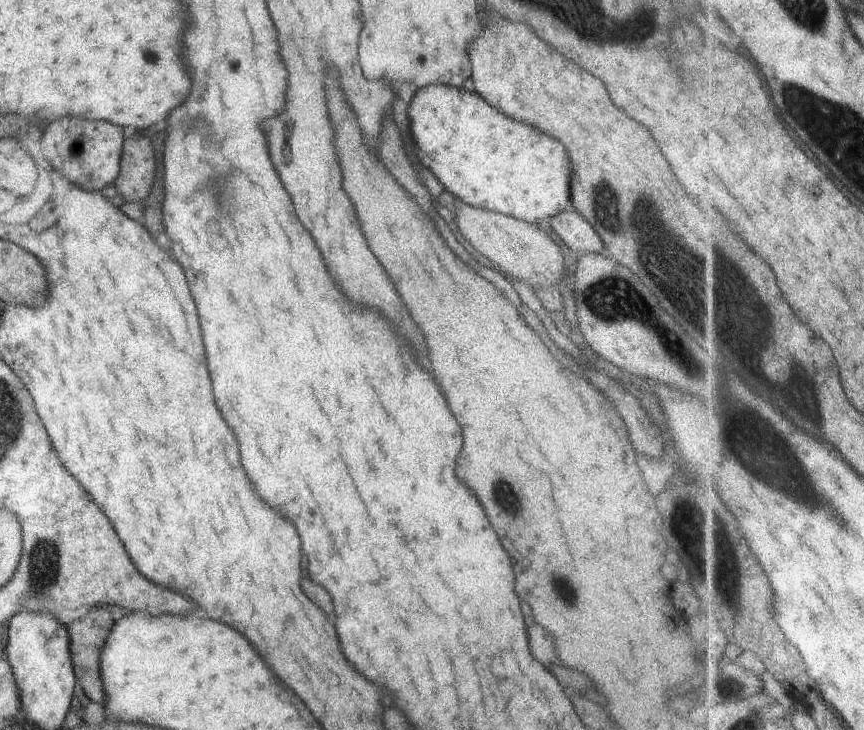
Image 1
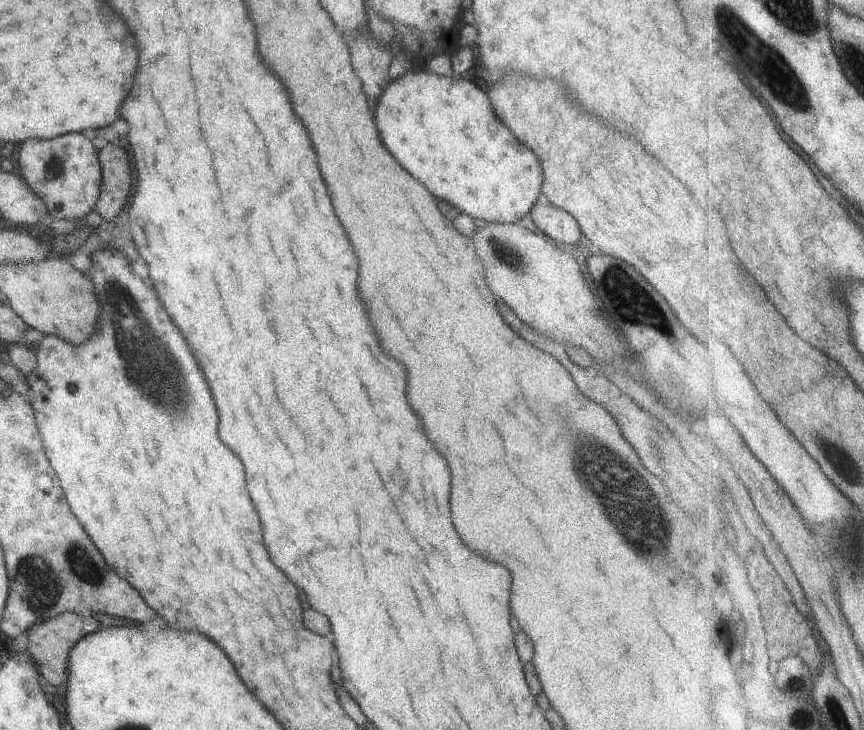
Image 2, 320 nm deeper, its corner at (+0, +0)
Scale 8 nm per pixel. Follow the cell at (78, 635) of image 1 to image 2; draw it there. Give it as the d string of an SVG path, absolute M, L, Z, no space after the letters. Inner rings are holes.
M64 612L50 618L46 622L38 622L36 626L30 626L28 630L28 646L26 646L25 654L34 658L37 672L47 681L51 686L66 686L70 674L68 674L68 658L70 658L70 650L74 648L74 644L86 638L87 635L96 633L103 628L103 624L98 623L92 615L87 613L80 615L72 612Z

